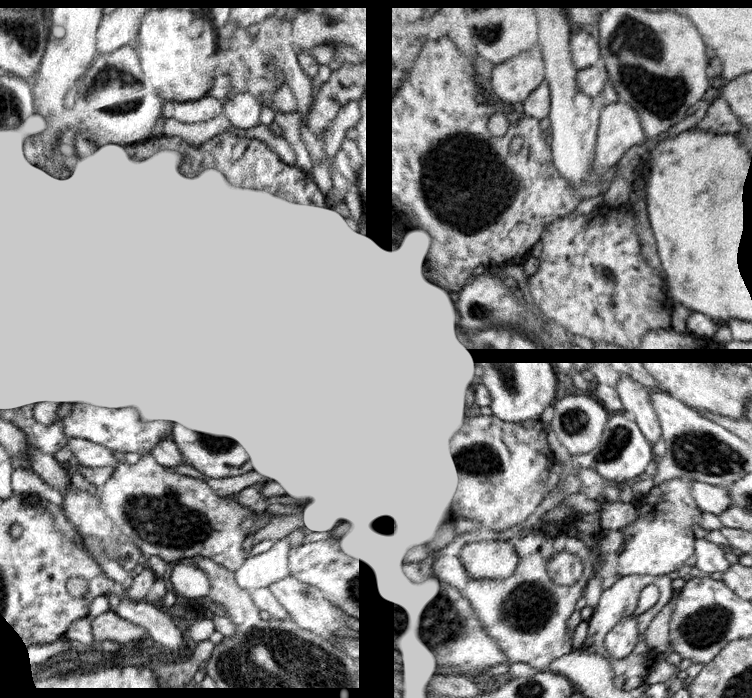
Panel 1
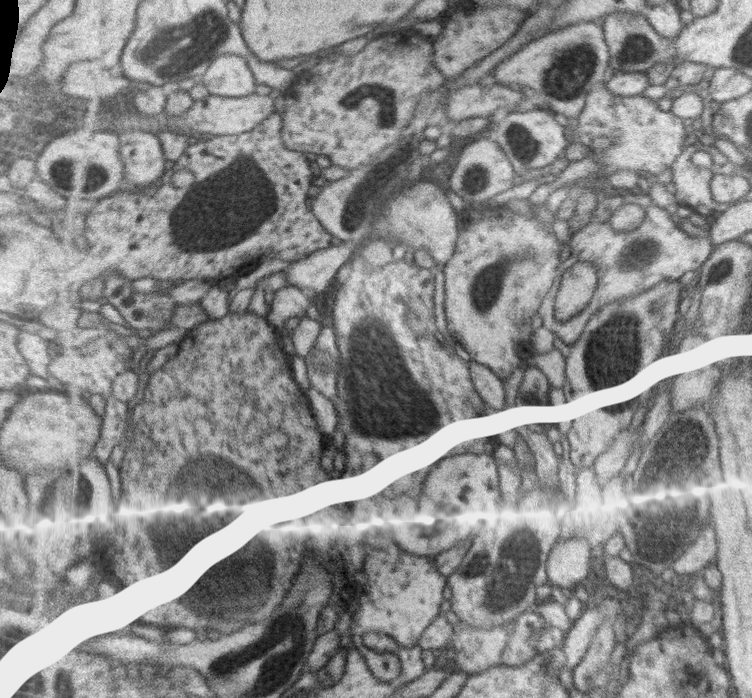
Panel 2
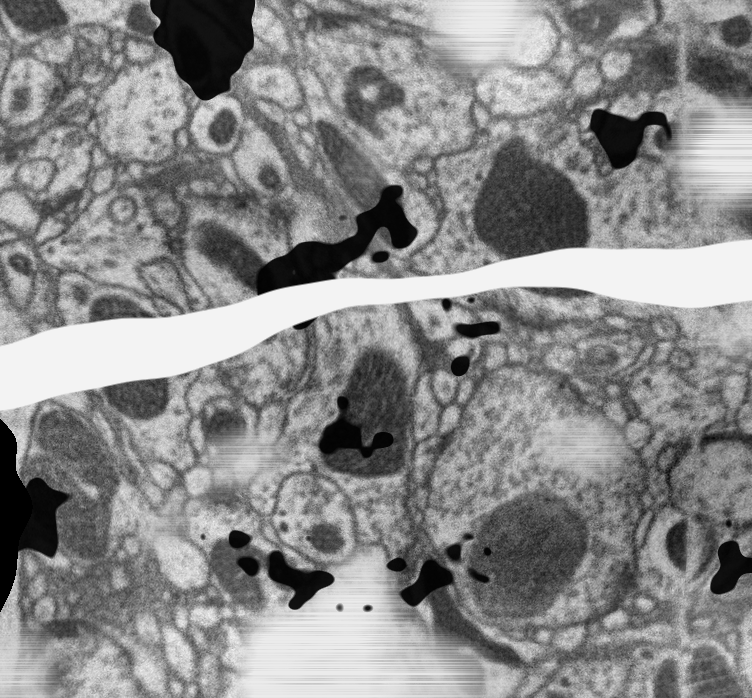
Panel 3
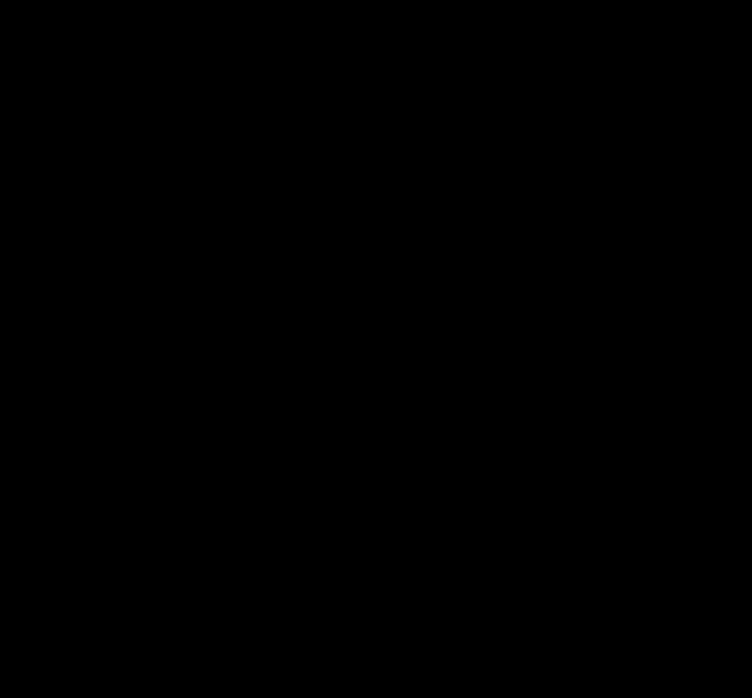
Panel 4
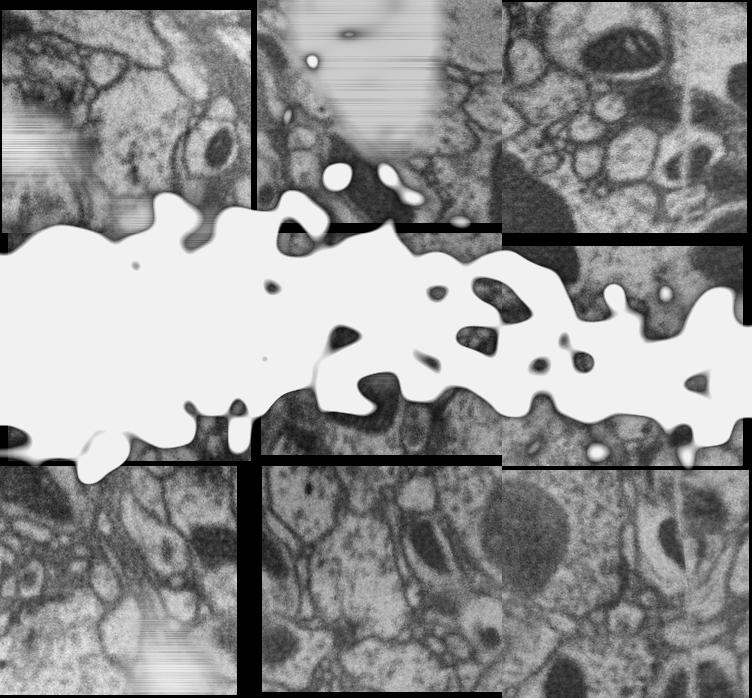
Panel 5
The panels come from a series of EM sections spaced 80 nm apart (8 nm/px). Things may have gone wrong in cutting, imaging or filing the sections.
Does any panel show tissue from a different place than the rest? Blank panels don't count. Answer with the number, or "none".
none

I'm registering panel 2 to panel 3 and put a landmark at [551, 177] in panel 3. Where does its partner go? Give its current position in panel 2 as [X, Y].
[205, 183]

